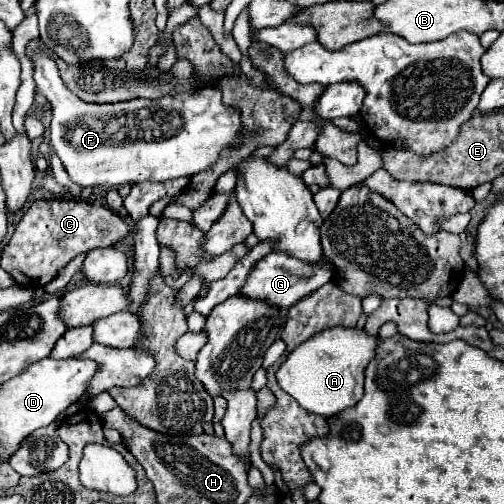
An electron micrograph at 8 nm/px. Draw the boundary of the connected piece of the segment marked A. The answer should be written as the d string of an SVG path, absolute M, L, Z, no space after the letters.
M336 326L332 330L324 330L318 336L306 340L302 346L298 346L280 366L276 378L282 390L296 398L296 402L304 410L330 418L354 406L362 398L364 368L374 358L376 344L378 342L374 336L368 336L364 330L358 328Z

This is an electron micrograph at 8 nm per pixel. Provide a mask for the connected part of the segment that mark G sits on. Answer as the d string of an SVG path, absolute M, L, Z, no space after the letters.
M266 254L262 260L258 260L250 274L246 276L246 282L242 286L242 290L238 292L240 296L244 298L252 298L252 300L262 300L266 302L268 306L274 306L274 308L280 308L280 310L286 310L290 308L294 302L302 300L304 296L308 296L310 292L318 290L322 284L330 282L332 280L332 266L330 264L310 264L310 262L302 262L302 260L296 260L296 258L290 258L288 254Z

